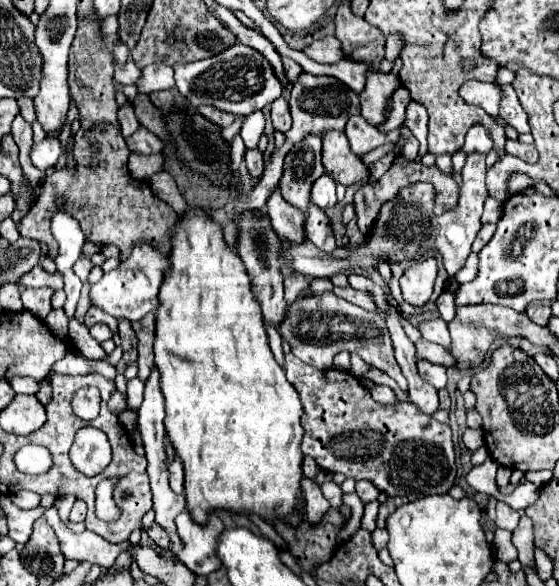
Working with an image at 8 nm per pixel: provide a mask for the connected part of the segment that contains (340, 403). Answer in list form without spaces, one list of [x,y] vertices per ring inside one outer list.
[[[292,354],[284,358],[284,372],[290,384],[294,384],[294,388],[298,390],[304,406],[304,438],[300,450],[304,456],[314,456],[316,464],[322,470],[330,474],[342,472],[346,478],[354,480],[372,480],[388,496],[406,496],[408,500],[418,500],[430,494],[446,494],[446,490],[454,486],[456,464],[448,424],[440,424],[432,416],[422,416],[410,402],[398,402],[394,404],[394,408],[382,408],[350,372],[342,372],[336,368],[318,370],[294,358]]]

